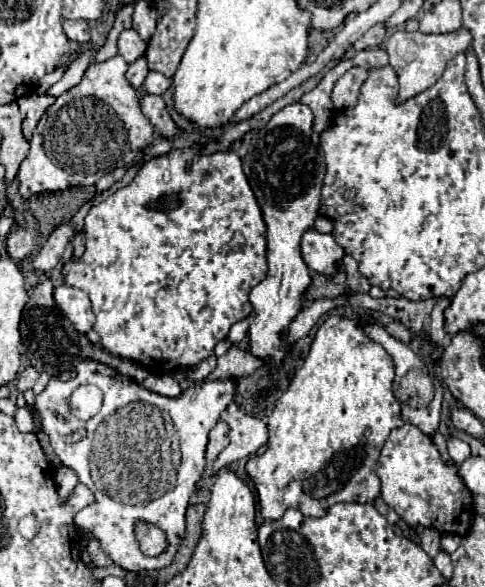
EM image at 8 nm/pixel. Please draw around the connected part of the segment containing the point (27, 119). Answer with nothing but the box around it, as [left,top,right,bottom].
[17,94,55,142]

